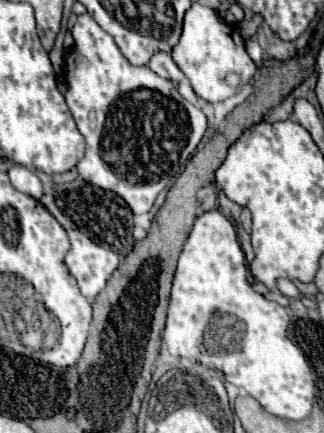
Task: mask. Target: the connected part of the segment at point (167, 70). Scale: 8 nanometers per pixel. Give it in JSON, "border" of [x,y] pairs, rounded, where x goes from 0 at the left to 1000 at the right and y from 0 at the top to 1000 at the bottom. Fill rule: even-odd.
{"border":[[[485,120],[485,125],[466,134],[460,157],[466,157],[472,166],[485,166],[491,176],[522,180],[534,194],[552,194],[552,189],[571,180],[571,171],[552,162],[552,152],[534,143],[534,134],[528,134],[515,120]]]}

